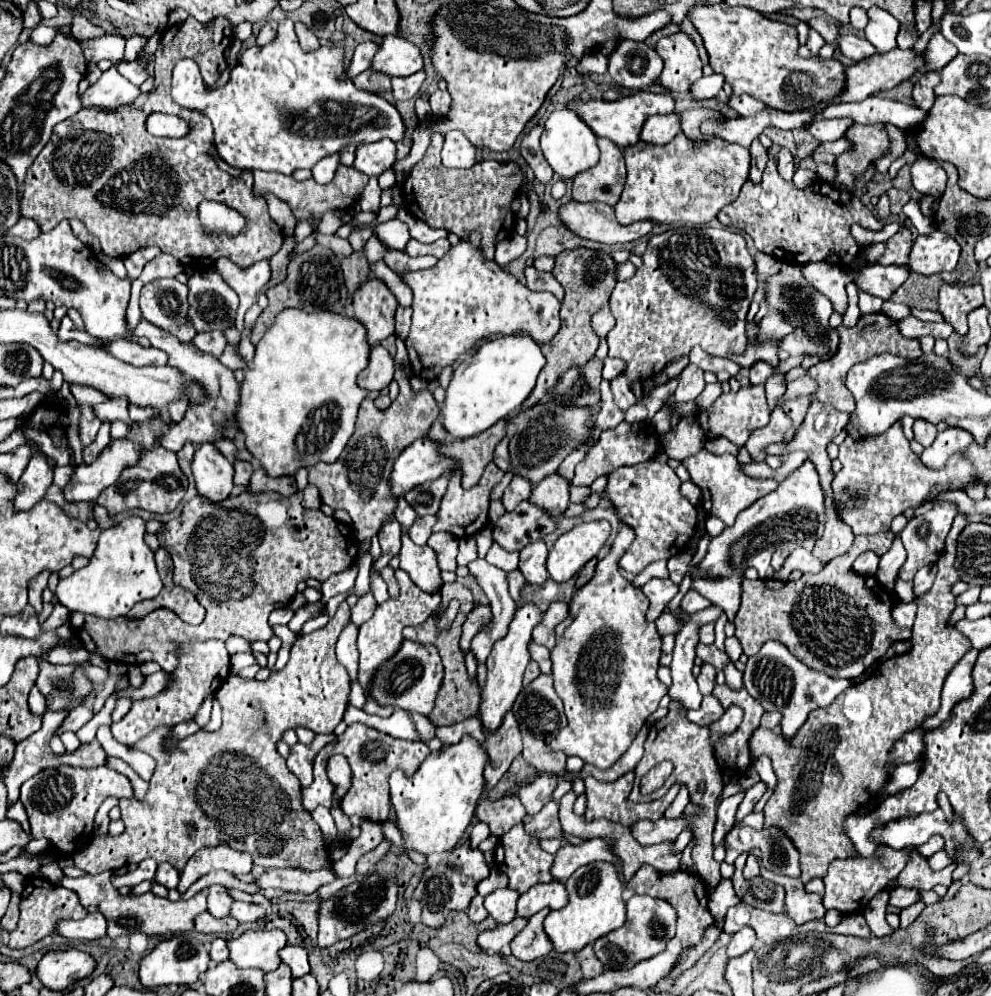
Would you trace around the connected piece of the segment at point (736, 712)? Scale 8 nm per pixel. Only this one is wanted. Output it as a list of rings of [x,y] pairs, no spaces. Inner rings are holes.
[[[731,706],[723,716],[721,720],[717,720],[715,724],[711,724],[711,744],[715,744],[721,736],[725,734],[731,734],[737,730],[737,726],[741,724],[741,718],[743,718],[743,710],[737,708],[737,706]]]

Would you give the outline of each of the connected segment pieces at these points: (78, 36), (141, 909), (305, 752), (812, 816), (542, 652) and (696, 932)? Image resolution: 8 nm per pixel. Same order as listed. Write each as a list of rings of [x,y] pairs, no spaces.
[[[75,16],[73,24],[71,24],[71,34],[73,34],[75,40],[91,40],[91,38],[99,38],[99,36],[105,36],[105,34],[111,34],[111,32],[89,24],[87,18],[83,18],[83,16]]]
[[[103,872],[101,876],[79,876],[79,878],[61,878],[59,884],[65,888],[71,888],[79,894],[81,904],[85,906],[87,912],[95,912],[99,910],[101,914],[105,914],[107,920],[107,936],[109,938],[117,938],[123,934],[133,934],[133,932],[141,932],[147,936],[161,936],[161,934],[181,934],[181,932],[189,932],[193,930],[193,920],[197,914],[207,910],[207,890],[201,890],[199,894],[195,894],[189,900],[177,900],[171,902],[167,898],[159,898],[153,892],[141,894],[141,896],[123,896],[119,894],[117,888],[113,888],[113,884],[109,882],[109,872]]]
[[[319,734],[319,736],[313,738],[311,746],[301,744],[301,742],[297,742],[295,746],[291,746],[289,758],[287,758],[287,768],[299,778],[299,782],[301,782],[303,788],[307,788],[307,786],[313,782],[313,772],[311,772],[313,758],[317,756],[317,752],[319,752],[325,744],[333,742],[333,738],[335,738],[333,734]]]
[[[959,514],[949,530],[943,556],[937,560],[939,572],[937,572],[935,584],[931,586],[929,592],[921,594],[916,599],[918,609],[917,618],[913,624],[913,638],[911,638],[913,648],[907,654],[893,656],[881,662],[881,666],[867,680],[841,692],[833,700],[833,704],[829,704],[827,708],[813,710],[805,726],[801,726],[801,730],[789,742],[781,734],[777,736],[773,730],[767,730],[767,728],[757,728],[749,740],[753,754],[767,754],[771,758],[773,772],[777,776],[777,786],[773,790],[773,796],[765,804],[765,828],[777,826],[785,836],[793,840],[793,846],[797,846],[799,850],[803,882],[809,882],[815,876],[823,878],[827,872],[827,866],[835,858],[847,858],[855,854],[849,838],[841,832],[841,824],[845,816],[861,810],[861,806],[865,806],[879,794],[879,790],[883,788],[883,784],[889,780],[889,774],[891,774],[891,768],[887,766],[889,750],[905,732],[919,728],[923,718],[937,712],[939,702],[941,702],[939,700],[941,686],[949,670],[953,670],[953,666],[963,658],[963,654],[971,650],[969,638],[957,632],[955,626],[949,626],[951,612],[955,610],[955,596],[951,592],[951,586],[959,580],[959,574],[953,566],[955,544],[957,544],[957,536],[961,534],[965,526],[967,526],[967,518]]]
[[[529,642],[529,654],[531,654],[531,660],[535,660],[539,664],[541,674],[551,674],[551,658],[549,658],[549,650],[545,646]]]
[[[641,866],[634,874],[633,878],[626,883],[628,888],[635,890],[639,895],[653,896],[653,898],[661,898],[665,902],[669,902],[675,910],[677,910],[677,936],[683,942],[683,948],[697,944],[705,932],[705,928],[709,924],[713,924],[713,916],[707,910],[707,900],[709,900],[709,892],[707,886],[689,872],[677,872],[675,876],[661,876],[655,868],[651,866]]]

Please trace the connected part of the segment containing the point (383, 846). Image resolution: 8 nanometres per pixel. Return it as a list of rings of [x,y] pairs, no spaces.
[[[383,840],[377,848],[373,848],[373,850],[367,852],[367,854],[363,854],[363,856],[359,858],[359,862],[357,862],[357,874],[359,874],[359,876],[365,876],[367,870],[373,868],[373,866],[387,854],[387,850],[389,850],[389,844]]]

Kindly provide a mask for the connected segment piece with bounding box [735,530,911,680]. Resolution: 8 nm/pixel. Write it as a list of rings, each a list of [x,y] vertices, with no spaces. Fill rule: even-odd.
[[[889,530],[885,534],[871,534],[871,536],[857,536],[857,542],[849,548],[847,554],[831,560],[821,572],[817,574],[803,574],[797,582],[779,582],[779,580],[743,580],[743,596],[741,596],[741,608],[735,616],[735,636],[739,638],[743,646],[743,654],[753,656],[759,652],[763,642],[777,640],[789,648],[789,652],[799,658],[803,664],[807,664],[813,670],[825,672],[831,678],[857,678],[861,676],[869,666],[873,666],[879,658],[885,656],[889,646],[897,640],[909,640],[911,630],[909,628],[897,628],[893,622],[891,610],[893,600],[885,600],[885,596],[891,596],[877,580],[875,576],[861,576],[851,570],[851,564],[855,558],[865,552],[873,550],[877,556],[883,556],[895,540],[895,534]]]

